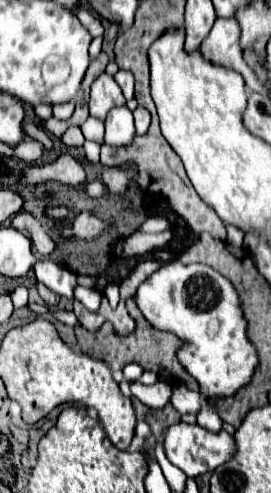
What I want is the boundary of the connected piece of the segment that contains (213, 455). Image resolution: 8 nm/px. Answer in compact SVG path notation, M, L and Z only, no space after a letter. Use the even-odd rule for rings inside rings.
M182 421L168 427L166 439L164 439L164 449L166 449L166 457L170 459L170 463L176 465L178 469L182 469L188 477L198 477L198 475L204 475L208 471L214 471L216 467L230 461L236 453L234 437L228 435L226 431L212 433L204 427L200 427L198 423L190 425L190 423L182 423Z

